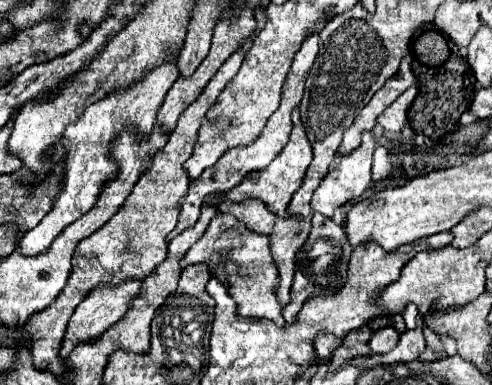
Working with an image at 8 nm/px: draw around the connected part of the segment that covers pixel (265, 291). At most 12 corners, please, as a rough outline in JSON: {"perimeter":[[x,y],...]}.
{"perimeter":[[218,212],[180,264],[206,264],[238,316],[286,326],[268,236]]}

